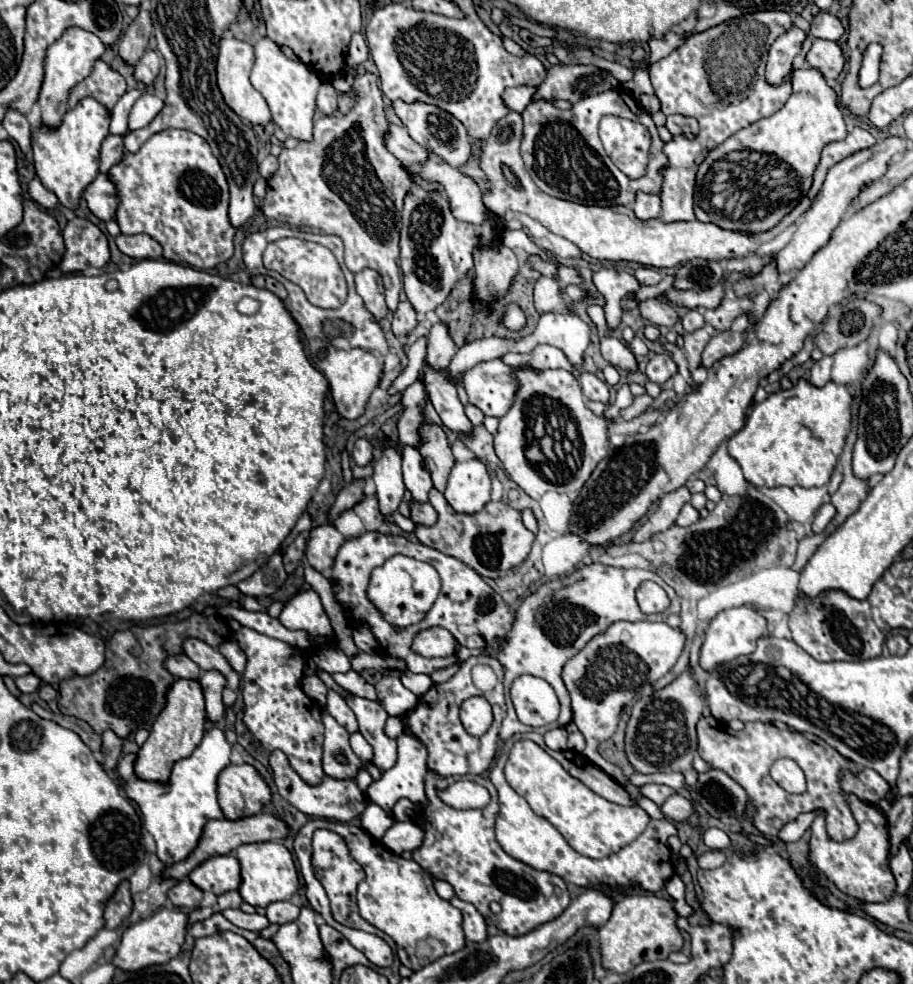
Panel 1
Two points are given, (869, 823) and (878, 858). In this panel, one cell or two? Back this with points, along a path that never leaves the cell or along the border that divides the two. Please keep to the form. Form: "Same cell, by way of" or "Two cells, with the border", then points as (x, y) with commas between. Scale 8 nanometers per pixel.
Same cell, by way of (879, 840)

